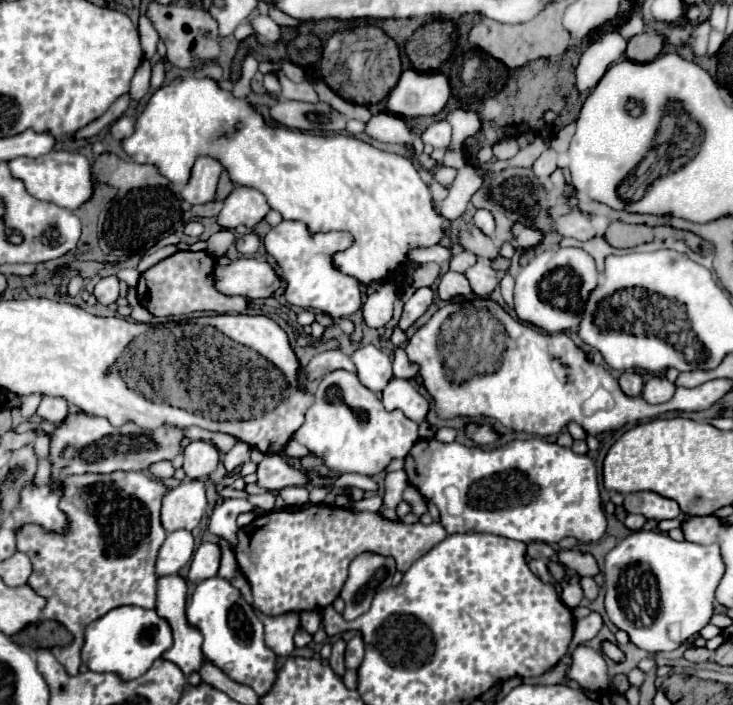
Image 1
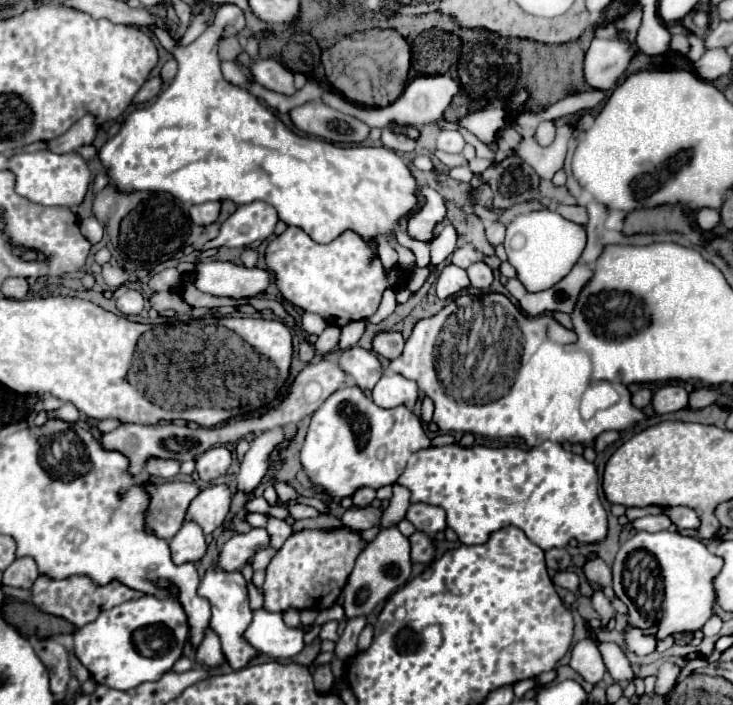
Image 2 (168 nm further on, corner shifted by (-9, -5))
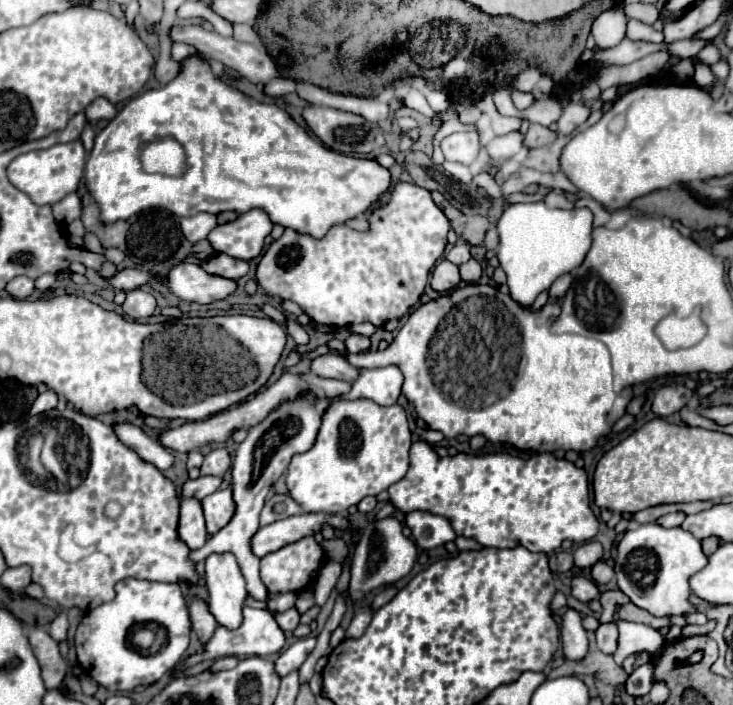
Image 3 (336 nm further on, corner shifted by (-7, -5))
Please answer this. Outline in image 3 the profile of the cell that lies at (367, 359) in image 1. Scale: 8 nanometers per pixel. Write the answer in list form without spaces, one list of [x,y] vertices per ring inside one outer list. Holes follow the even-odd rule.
[[[327,353],[327,355],[315,357],[311,361],[311,371],[325,379],[341,379],[341,381],[349,381],[349,383],[351,383],[351,379],[355,379],[355,375],[359,375],[359,369],[351,367],[337,353]]]

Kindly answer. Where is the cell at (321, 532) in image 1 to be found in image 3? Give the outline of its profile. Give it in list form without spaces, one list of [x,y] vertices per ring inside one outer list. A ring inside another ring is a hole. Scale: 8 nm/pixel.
[[[313,537],[285,545],[261,559],[261,579],[269,593],[301,591],[311,581],[311,571],[323,563],[323,549]]]

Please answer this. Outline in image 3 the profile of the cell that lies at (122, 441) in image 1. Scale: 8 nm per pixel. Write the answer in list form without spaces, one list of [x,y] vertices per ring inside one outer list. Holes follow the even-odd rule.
[[[283,373],[279,381],[275,381],[271,387],[259,391],[257,395],[249,397],[247,401],[239,403],[239,405],[233,405],[209,419],[203,419],[203,421],[195,421],[195,423],[185,423],[177,429],[171,429],[167,433],[163,433],[159,439],[165,447],[169,449],[175,449],[175,451],[181,451],[181,453],[189,453],[189,451],[195,451],[195,449],[201,449],[203,445],[207,443],[213,443],[213,441],[227,441],[231,437],[231,433],[235,429],[249,429],[253,427],[255,423],[259,423],[259,419],[265,419],[267,417],[267,411],[271,411],[271,407],[275,407],[275,403],[279,403],[279,399],[291,399],[291,395],[299,395],[299,391],[303,391],[303,387],[307,387],[305,383],[301,383],[301,379],[293,373]]]

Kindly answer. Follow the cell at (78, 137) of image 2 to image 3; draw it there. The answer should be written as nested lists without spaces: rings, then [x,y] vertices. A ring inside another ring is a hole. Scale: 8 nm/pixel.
[[[99,97],[99,99],[95,99],[93,103],[87,105],[85,115],[87,115],[87,121],[89,121],[89,123],[97,123],[99,119],[111,121],[111,119],[117,115],[117,105],[113,105],[113,103],[111,103],[109,99],[105,99],[105,97]]]

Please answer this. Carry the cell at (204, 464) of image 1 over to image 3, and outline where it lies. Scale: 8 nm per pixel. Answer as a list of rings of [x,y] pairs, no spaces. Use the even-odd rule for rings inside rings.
[[[213,449],[201,465],[201,475],[223,475],[229,467],[231,467],[231,457],[227,449]]]

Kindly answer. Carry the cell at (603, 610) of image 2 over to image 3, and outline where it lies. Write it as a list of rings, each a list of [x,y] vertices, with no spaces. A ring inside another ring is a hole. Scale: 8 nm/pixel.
[[[599,625],[597,629],[597,647],[607,655],[615,655],[617,651],[617,627],[615,625]]]

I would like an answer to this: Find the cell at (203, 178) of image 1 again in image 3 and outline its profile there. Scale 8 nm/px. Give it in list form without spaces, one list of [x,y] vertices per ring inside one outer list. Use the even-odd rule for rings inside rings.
[[[199,213],[199,215],[193,215],[193,217],[181,219],[181,231],[183,231],[185,239],[191,241],[191,243],[197,243],[197,241],[205,239],[215,225],[217,225],[215,215]]]

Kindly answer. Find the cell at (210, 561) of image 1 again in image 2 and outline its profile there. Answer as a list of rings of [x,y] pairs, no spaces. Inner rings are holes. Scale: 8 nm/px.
[[[251,529],[245,535],[233,535],[219,551],[217,567],[223,571],[237,571],[243,567],[259,549],[269,545],[265,529]]]

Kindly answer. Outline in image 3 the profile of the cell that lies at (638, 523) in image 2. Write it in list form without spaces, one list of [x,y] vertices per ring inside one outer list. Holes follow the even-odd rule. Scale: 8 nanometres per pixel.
[[[677,511],[677,513],[667,513],[667,515],[663,515],[663,517],[659,517],[657,519],[657,523],[659,525],[663,525],[663,527],[679,527],[681,523],[683,523],[683,519],[685,519],[687,515],[685,513],[681,513],[681,511]]]

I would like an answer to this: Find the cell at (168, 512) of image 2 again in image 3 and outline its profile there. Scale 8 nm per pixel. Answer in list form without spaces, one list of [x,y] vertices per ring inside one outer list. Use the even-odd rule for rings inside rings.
[[[199,477],[195,481],[187,481],[183,485],[183,497],[197,497],[197,499],[205,499],[207,495],[215,493],[223,483],[223,477]]]

